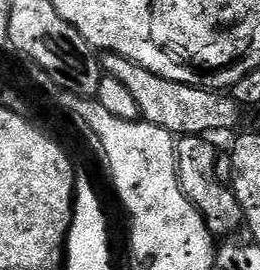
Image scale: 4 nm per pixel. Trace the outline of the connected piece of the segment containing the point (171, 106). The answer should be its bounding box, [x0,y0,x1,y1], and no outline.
[100,52,243,137]

